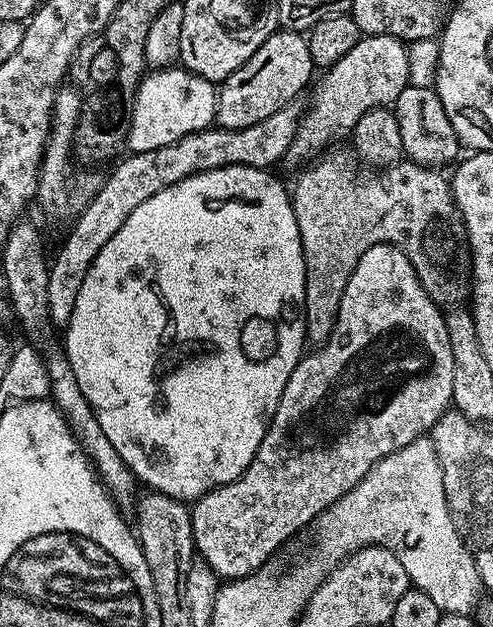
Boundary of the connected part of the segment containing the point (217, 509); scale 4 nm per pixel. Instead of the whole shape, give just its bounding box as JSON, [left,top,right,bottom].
[191,243,455,581]

